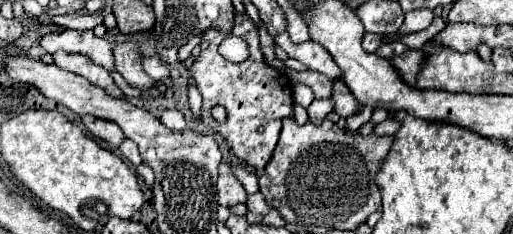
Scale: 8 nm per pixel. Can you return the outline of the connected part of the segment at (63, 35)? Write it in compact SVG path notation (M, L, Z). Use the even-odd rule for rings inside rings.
M64 30L60 34L46 34L42 36L40 46L50 54L58 50L70 54L86 54L92 62L104 66L106 70L114 70L112 46L108 40L94 36L92 30Z

